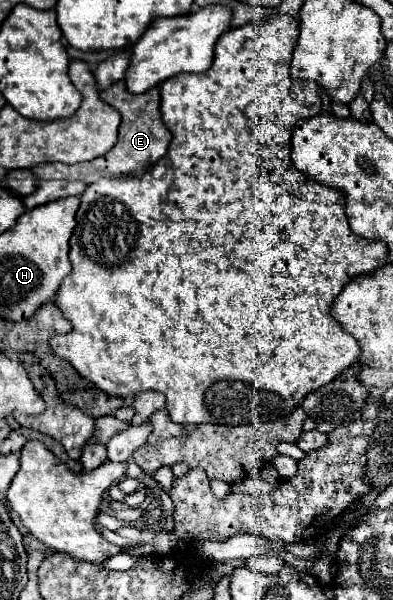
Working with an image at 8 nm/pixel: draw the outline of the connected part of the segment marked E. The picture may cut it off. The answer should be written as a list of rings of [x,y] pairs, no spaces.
[[[115,81],[109,89],[101,93],[101,99],[121,113],[121,125],[119,125],[119,139],[117,145],[107,151],[103,157],[87,161],[87,163],[41,163],[33,167],[33,173],[39,179],[67,179],[67,181],[85,181],[95,183],[97,177],[117,177],[117,175],[141,175],[149,171],[157,161],[161,161],[167,153],[167,145],[171,143],[171,131],[163,125],[161,113],[159,113],[159,87],[153,87],[145,93],[131,93],[125,87],[125,81]]]

